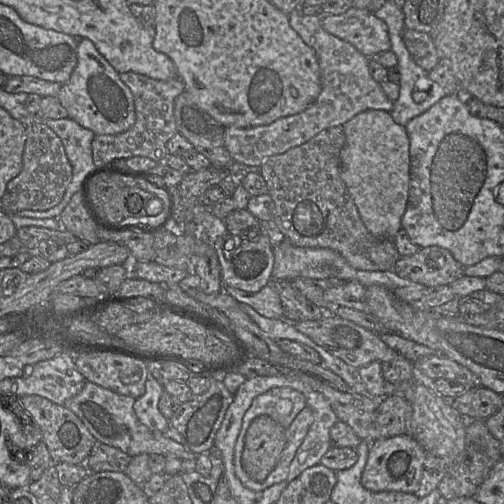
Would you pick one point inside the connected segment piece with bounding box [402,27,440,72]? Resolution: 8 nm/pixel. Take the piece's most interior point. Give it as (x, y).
(420, 45)

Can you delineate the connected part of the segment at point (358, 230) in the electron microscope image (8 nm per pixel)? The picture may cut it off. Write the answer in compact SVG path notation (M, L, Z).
M341 126L322 130L310 140L286 152L263 160L259 172L264 178L274 202L274 222L283 238L296 247L328 248L339 253L354 269L363 271L393 270L400 254L394 240L373 236L360 218L340 176L340 152L345 144Z

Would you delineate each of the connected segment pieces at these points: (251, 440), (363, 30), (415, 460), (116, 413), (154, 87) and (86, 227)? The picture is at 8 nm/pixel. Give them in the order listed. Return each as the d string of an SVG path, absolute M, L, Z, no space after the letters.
M267 415L256 417L245 436L242 465L258 482L274 470L286 445L286 429Z
M349 7L342 14L323 15L322 26L330 34L352 44L360 53L368 58L378 52L391 50L387 24L371 11Z
M407 433L373 440L370 443L370 452L361 484L371 492L396 491L415 494L420 487L423 464L427 455L423 447Z
M86 381L79 394L65 402L88 428L95 439L116 447L134 457L139 454L174 455L181 460L196 460L198 455L189 449L182 436L169 425L165 431L152 430L142 424L134 411L136 399Z
M135 72L120 73L119 77L132 92L136 121L129 130L123 133L94 136L92 141L94 165L97 168L115 159L128 159L133 156L147 157L158 163L168 155L166 143L177 133L174 100L185 91L185 84L180 78L162 81Z
M77 191L71 198L59 217L63 229L75 235L89 245L99 243L98 227L90 217L82 200L81 191Z

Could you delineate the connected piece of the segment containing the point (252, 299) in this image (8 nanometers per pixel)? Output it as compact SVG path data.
M271 281L256 293L248 293L230 286L224 286L224 290L237 302L249 305L266 318L284 318L279 294Z

